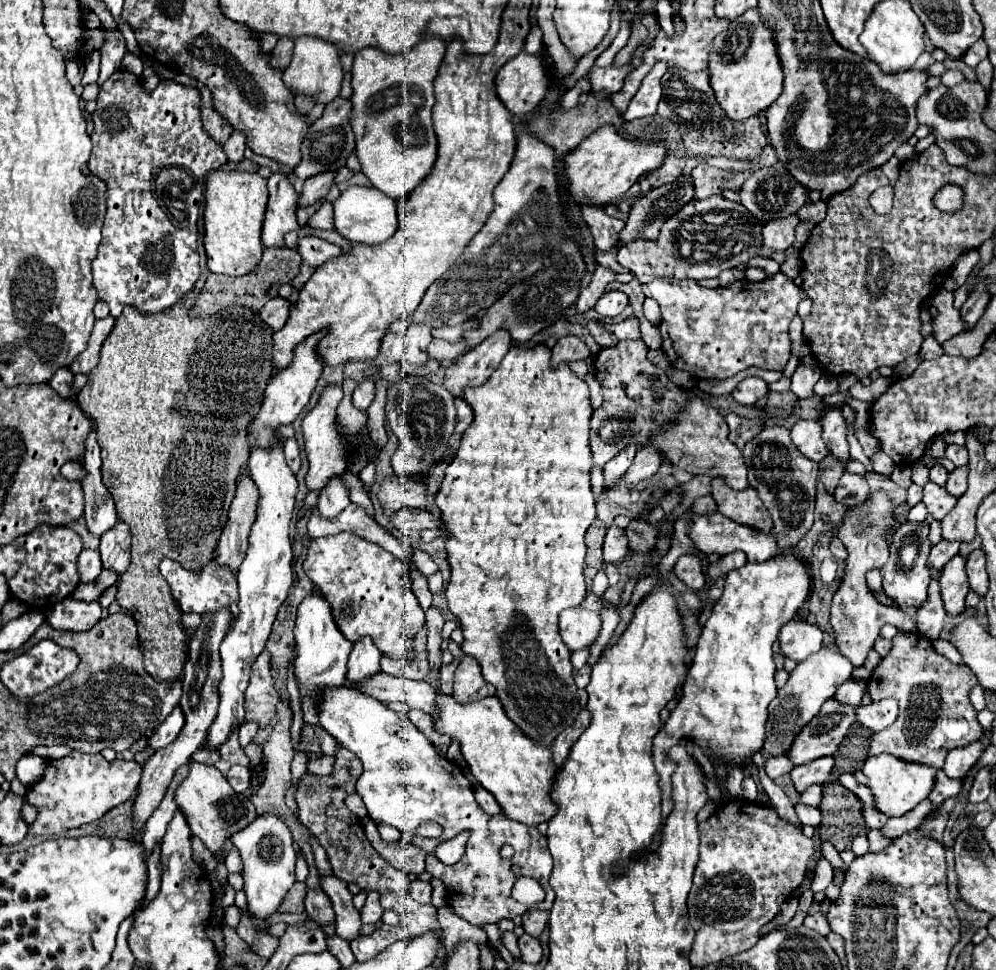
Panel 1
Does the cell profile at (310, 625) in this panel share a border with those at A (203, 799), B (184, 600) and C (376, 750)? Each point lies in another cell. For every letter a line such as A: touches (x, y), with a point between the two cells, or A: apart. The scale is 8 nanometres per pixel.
A: apart
B: apart
C: touches (321, 692)

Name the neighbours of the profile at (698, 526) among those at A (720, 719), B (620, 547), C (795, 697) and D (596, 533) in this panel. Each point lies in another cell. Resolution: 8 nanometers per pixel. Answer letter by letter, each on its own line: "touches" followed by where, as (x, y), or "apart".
A: touches (764, 560)
B: apart
C: apart
D: apart

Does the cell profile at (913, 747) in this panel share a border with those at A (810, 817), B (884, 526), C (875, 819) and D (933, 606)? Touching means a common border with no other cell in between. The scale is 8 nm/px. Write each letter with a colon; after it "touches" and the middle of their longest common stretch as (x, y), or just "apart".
A: apart
B: touches (906, 632)
C: apart
D: touches (923, 635)

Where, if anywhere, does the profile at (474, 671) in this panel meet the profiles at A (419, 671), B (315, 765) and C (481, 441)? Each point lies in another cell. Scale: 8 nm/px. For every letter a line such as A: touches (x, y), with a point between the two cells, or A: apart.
A: apart
B: apart
C: touches (482, 672)

